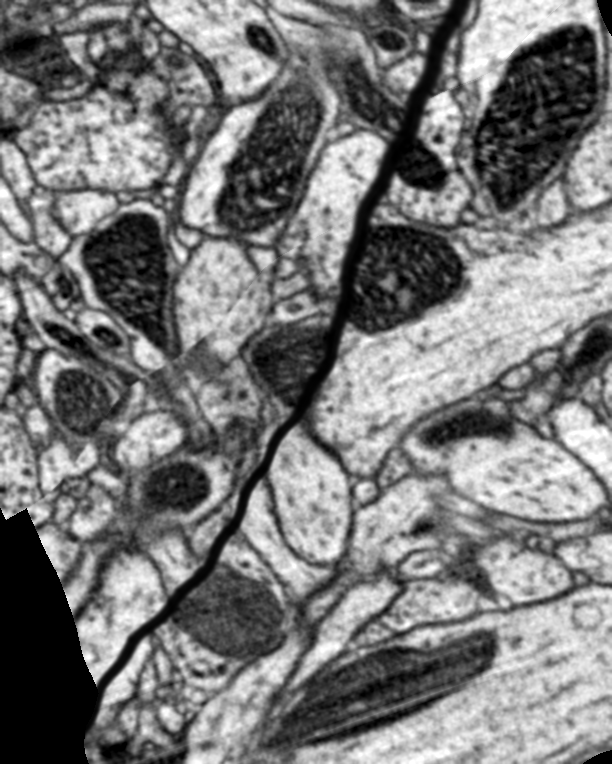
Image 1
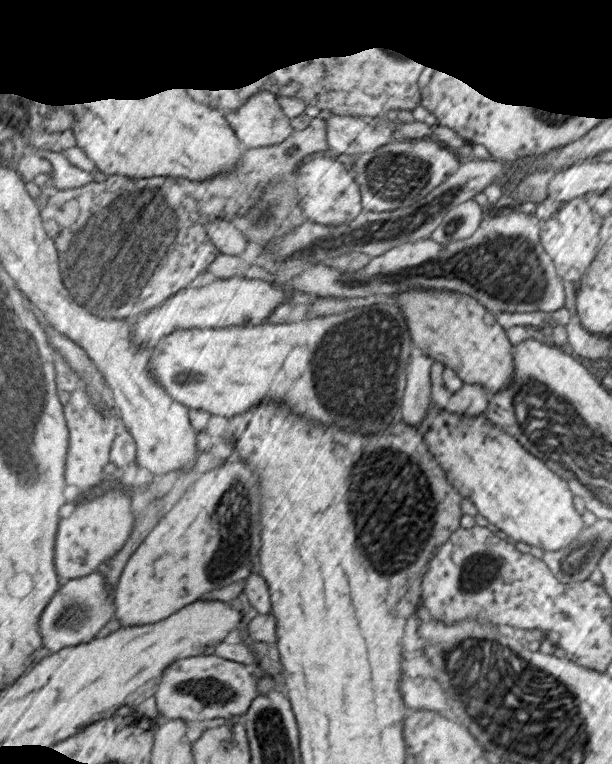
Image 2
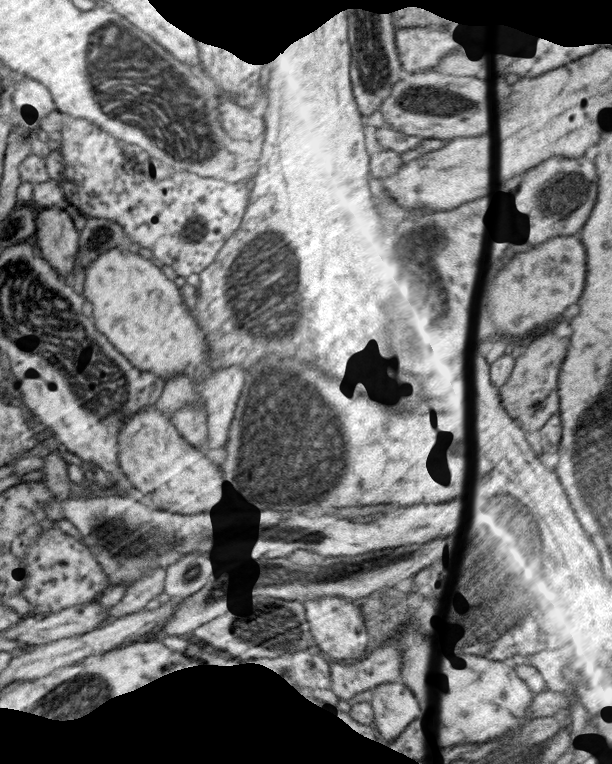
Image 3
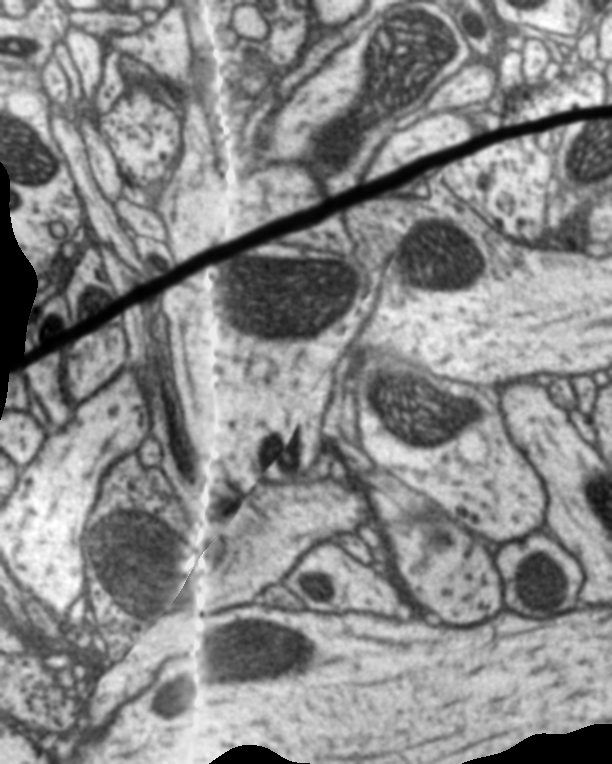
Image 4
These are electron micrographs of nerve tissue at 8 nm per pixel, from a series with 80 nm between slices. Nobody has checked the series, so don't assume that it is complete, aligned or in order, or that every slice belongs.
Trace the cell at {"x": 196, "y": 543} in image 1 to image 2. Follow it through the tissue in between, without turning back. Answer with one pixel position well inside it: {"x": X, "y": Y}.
{"x": 231, "y": 242}

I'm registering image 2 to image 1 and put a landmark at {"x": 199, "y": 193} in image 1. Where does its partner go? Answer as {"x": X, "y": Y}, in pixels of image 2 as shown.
{"x": 551, "y": 357}

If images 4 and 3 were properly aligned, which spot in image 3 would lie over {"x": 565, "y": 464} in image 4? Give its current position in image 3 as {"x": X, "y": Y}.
{"x": 475, "y": 169}

